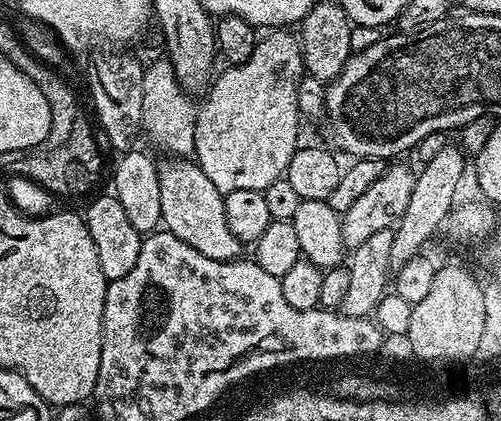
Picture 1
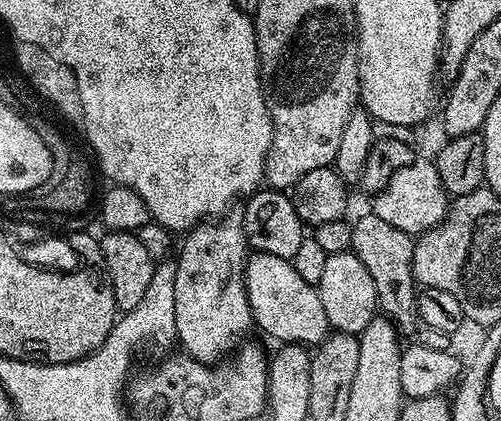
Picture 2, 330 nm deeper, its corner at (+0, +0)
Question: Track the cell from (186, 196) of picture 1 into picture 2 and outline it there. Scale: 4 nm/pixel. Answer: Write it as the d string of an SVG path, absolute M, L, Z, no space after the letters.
M253 251L244 266L244 285L255 327L280 340L276 342L281 345L315 346L321 344L330 334L326 310L322 310L319 287L299 276L291 260Z

